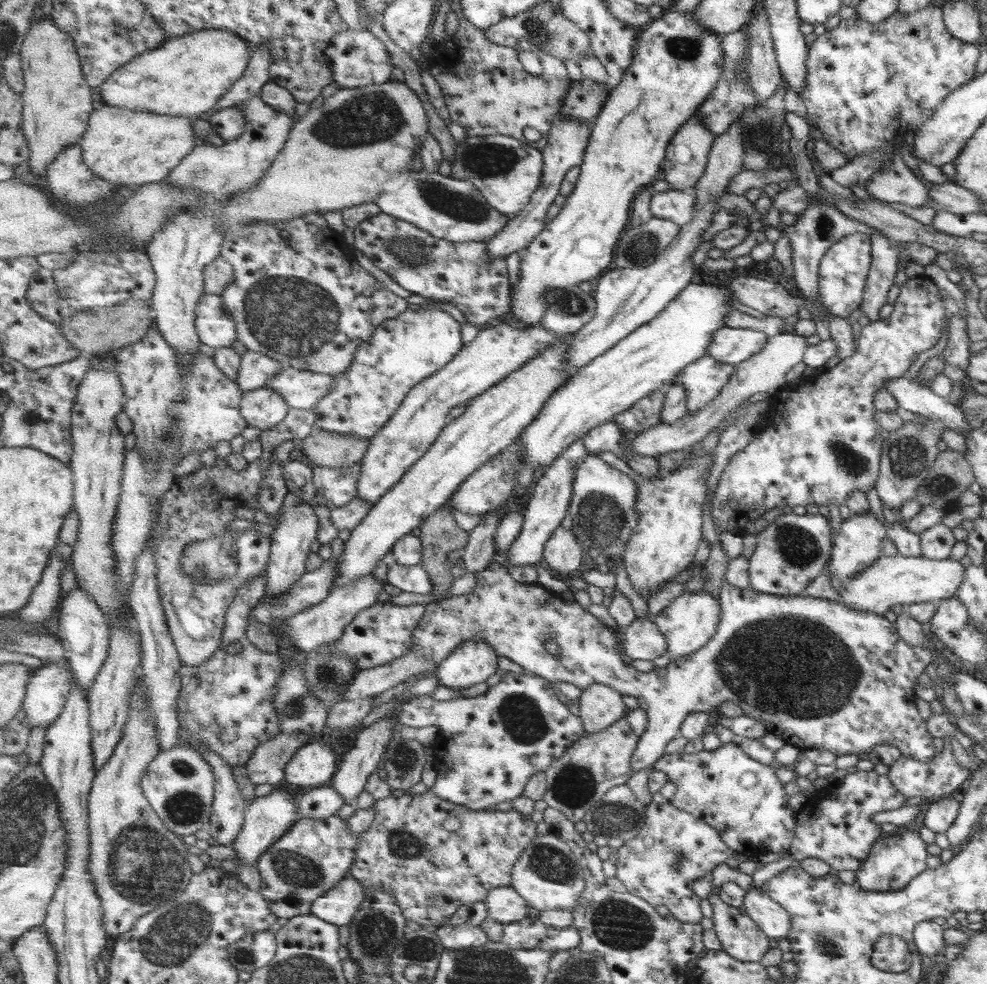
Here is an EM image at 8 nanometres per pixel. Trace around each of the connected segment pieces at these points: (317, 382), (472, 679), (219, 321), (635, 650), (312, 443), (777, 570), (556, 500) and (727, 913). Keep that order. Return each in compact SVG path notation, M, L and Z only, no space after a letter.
M284 367L269 384L289 402L289 405L302 409L314 409L322 397L335 388L335 377L310 370Z
M469 640L439 665L436 677L450 688L471 688L499 672L498 658L500 654L487 640Z
M206 292L199 304L197 326L203 342L215 349L233 347L239 340L239 326L226 311L222 294Z
M639 617L634 621L634 624L622 629L625 632L624 649L632 659L653 661L670 654L670 644L668 644L666 636L663 635L654 619Z
M317 424L315 431L308 438L301 439L301 442L303 443L303 451L309 456L309 460L313 460L320 466L327 466L328 468L358 466L373 444L372 438L328 432Z
M820 513L779 515L757 537L756 550L749 560L750 587L778 597L804 592L828 565L833 548L829 520Z
M581 438L551 468L546 469L543 476L534 484L535 491L531 496L527 510L523 513L525 518L524 531L520 534L520 538L516 540L515 546L512 546L512 550L505 558L504 564L515 566L536 565L536 563L545 564L545 552L548 542L560 530L562 522L566 520L571 510L575 493L577 464L581 458L586 458L590 454L592 453L588 450L585 440Z
M715 887L708 898L713 908L713 929L722 945L722 951L732 955L732 958L744 962L758 962L770 948L770 939L759 929L759 926L743 908L730 906L716 893Z

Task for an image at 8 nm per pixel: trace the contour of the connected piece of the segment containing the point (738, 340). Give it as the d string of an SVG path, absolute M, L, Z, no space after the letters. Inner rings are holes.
M722 327L712 337L707 355L722 364L737 365L754 353L760 352L768 337L766 333L757 330Z

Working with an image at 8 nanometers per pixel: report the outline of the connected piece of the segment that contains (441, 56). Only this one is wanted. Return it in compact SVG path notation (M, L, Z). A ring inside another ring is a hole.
M467 16L460 19L460 26L454 35L446 34L444 43L436 42L431 34L420 51L432 60L430 73L443 90L451 118L462 124L470 136L505 134L530 143L524 136L524 130L530 126L542 134L539 141L530 144L540 150L547 148L554 123L561 117L571 84L574 83L562 59L528 40L520 41L518 47L492 43L488 32L468 20ZM520 51L530 51L540 58L543 66L540 76L526 72L520 62Z

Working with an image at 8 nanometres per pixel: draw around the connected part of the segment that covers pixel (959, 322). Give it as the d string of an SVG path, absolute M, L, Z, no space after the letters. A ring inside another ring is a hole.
M952 316L949 320L949 333L946 348L941 353L946 365L967 370L971 357L967 324L962 317Z

